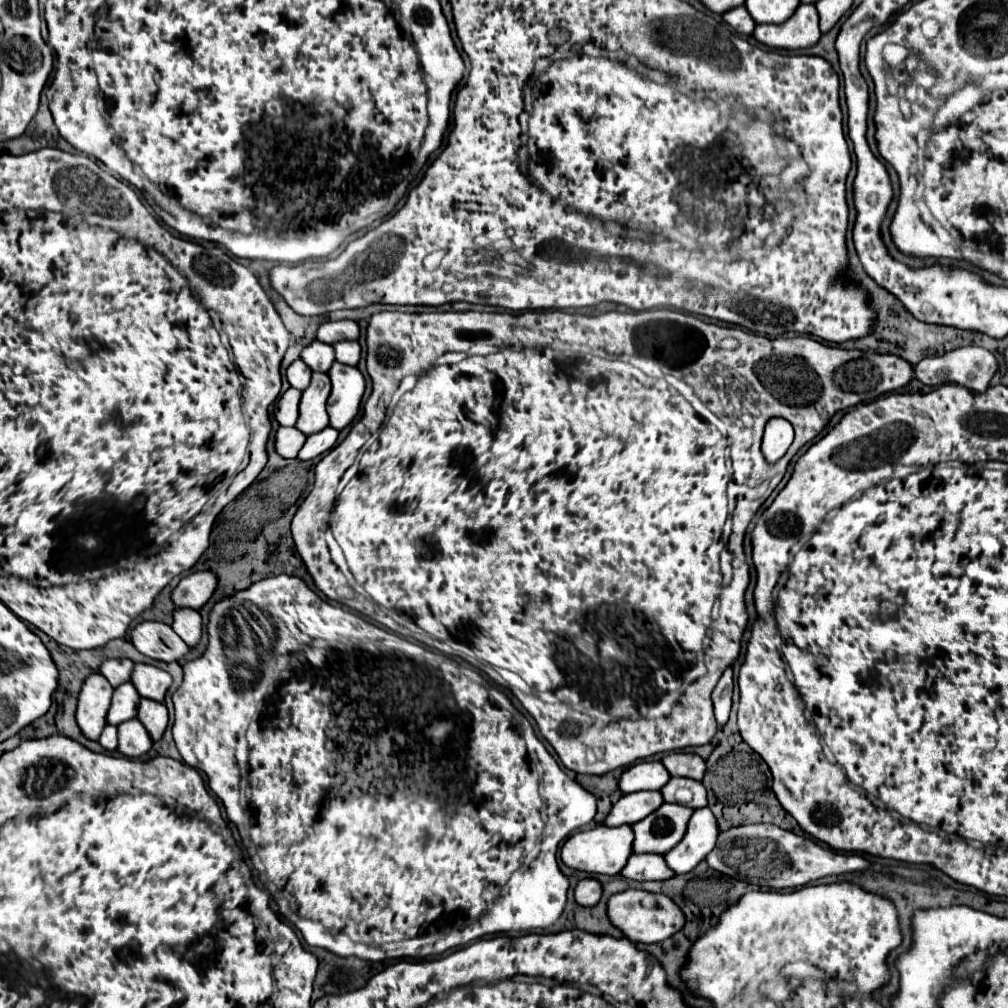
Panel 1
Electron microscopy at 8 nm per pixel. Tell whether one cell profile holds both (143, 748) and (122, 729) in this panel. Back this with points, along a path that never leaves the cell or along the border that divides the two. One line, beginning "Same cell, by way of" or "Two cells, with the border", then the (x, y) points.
Same cell, by way of (137, 741)

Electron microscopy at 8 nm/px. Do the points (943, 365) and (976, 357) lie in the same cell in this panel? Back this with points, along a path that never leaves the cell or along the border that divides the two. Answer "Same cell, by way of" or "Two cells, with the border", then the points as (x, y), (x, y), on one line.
Same cell, by way of (959, 355)

